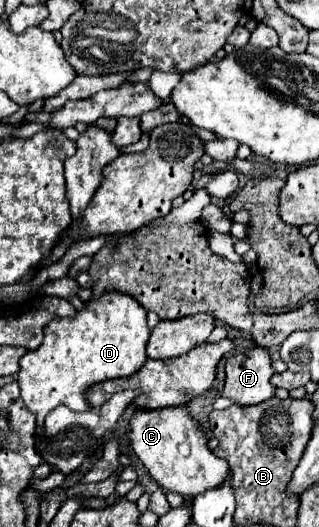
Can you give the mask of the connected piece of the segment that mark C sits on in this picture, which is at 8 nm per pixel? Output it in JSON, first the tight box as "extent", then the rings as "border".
{"extent":[129,404,229,498],"border":[[[177,404],[175,408],[159,408],[159,410],[137,410],[129,422],[131,430],[131,448],[137,458],[149,470],[149,474],[157,480],[157,484],[165,490],[179,492],[181,496],[195,498],[199,492],[211,490],[221,484],[227,476],[229,464],[223,458],[217,458],[209,444],[207,434],[199,428],[199,420],[189,414],[187,404]]]}

